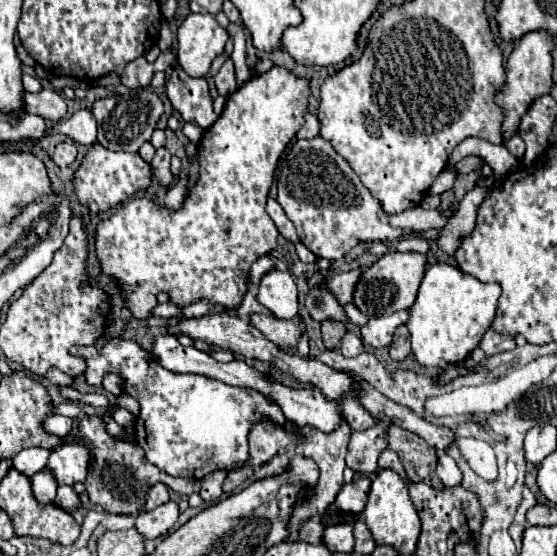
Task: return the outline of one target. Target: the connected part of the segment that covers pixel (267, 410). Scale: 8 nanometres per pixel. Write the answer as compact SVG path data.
M109 338L101 350L95 346L75 346L71 354L85 360L83 378L89 386L103 388L107 374L123 378L123 392L141 406L135 418L135 442L145 450L147 460L169 476L193 478L197 468L203 470L203 476L215 470L239 470L249 460L249 430L263 418L279 426L287 422L281 408L261 392L229 386L199 374L169 372L145 348L131 340Z

